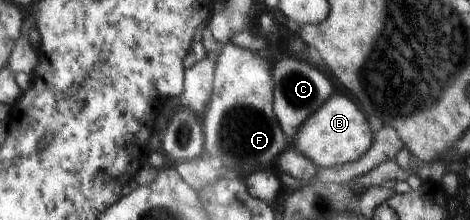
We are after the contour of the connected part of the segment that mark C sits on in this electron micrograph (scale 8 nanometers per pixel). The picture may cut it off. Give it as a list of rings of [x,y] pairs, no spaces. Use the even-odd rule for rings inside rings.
[[[292,56],[281,59],[272,65],[272,78],[274,79],[272,110],[286,134],[286,138],[294,138],[296,130],[302,126],[302,122],[310,114],[314,114],[314,110],[318,110],[326,102],[326,98],[332,96],[334,88],[330,84],[330,80],[320,71]]]

